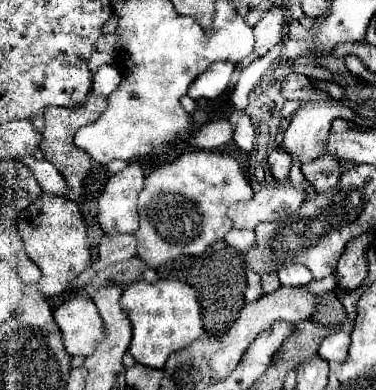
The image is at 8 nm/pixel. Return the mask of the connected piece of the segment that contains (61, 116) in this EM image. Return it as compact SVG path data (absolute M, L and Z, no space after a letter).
M89 94L89 100L81 108L75 108L75 110L69 110L69 108L47 108L45 114L43 114L45 128L43 128L43 140L41 140L39 148L41 148L41 152L45 156L45 160L49 160L63 174L63 178L67 182L65 198L71 198L71 200L79 200L81 198L81 182L83 182L85 174L91 168L89 156L85 152L81 152L79 148L73 148L73 134L81 126L97 120L97 116L101 116L101 112L105 110L105 104L107 104L107 98L95 98L93 94Z

